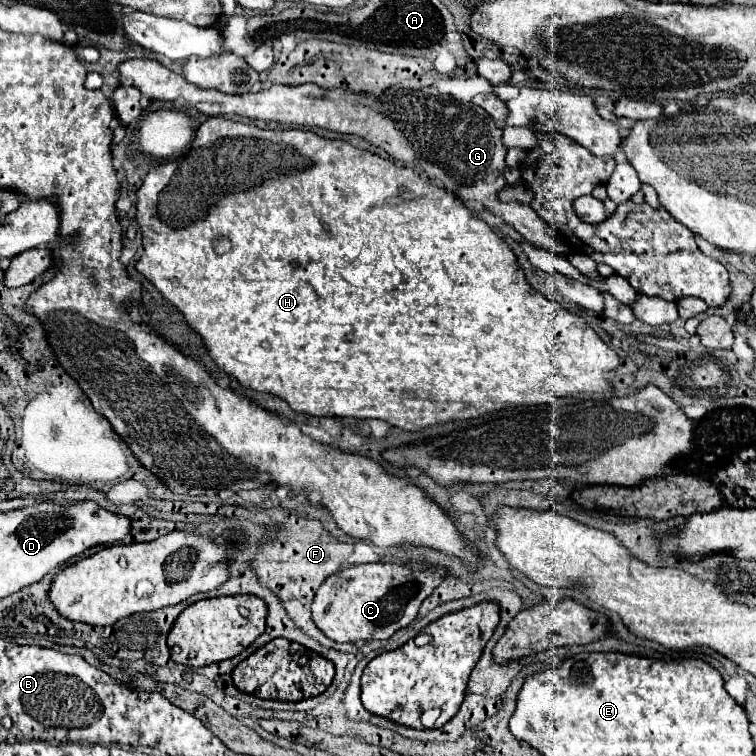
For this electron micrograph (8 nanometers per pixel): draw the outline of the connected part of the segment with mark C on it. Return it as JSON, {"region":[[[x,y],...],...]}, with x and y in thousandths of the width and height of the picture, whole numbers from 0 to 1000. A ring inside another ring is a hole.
{"region":[[[491,743],[478,749],[464,749],[456,759],[456,751],[438,759],[419,780],[414,794],[414,823],[443,849],[472,849],[472,847],[509,847],[517,844],[525,833],[544,825],[552,815],[557,796],[589,767],[594,759],[591,751],[549,746],[549,749],[515,749],[509,743]]]}

